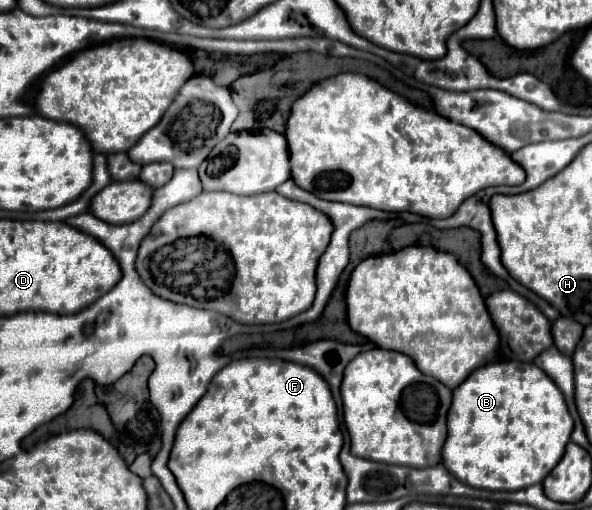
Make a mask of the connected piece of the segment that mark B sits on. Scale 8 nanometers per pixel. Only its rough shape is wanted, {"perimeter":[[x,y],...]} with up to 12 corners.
{"perimeter":[[533,363],[453,391],[443,465],[515,491],[563,457],[573,417]]}

